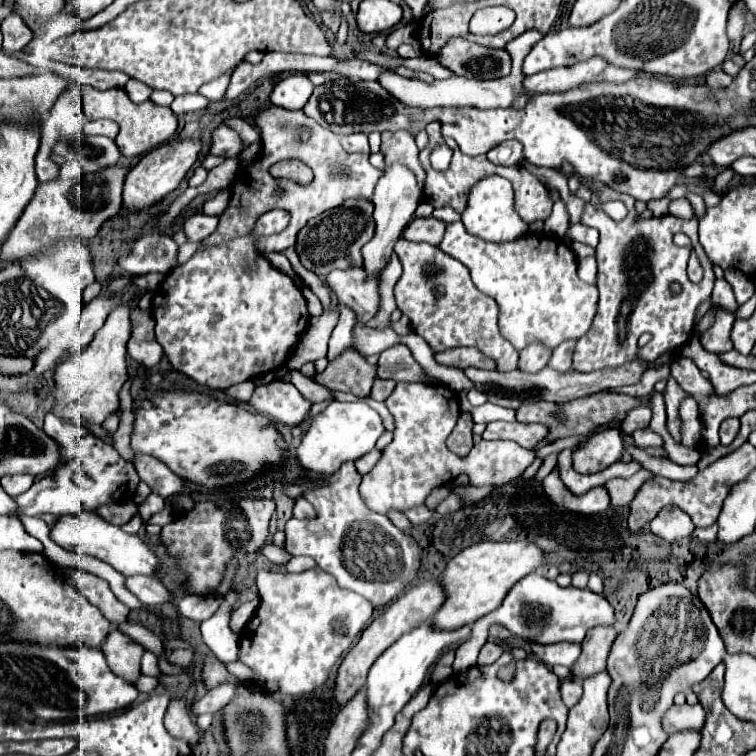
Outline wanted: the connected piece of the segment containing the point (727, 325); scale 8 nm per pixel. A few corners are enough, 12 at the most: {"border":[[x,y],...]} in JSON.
{"border":[[715,311],[715,321],[699,337],[711,353],[731,351],[733,313]]}

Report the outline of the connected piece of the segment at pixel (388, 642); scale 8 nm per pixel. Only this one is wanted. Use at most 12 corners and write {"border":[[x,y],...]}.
{"border":[[419,583],[359,637],[337,669],[339,707],[365,687],[375,659],[429,621],[443,587]]}

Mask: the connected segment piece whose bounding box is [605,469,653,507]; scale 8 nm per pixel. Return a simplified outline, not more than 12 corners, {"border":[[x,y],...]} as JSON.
{"border":[[647,469],[627,479],[611,479],[605,489],[613,507],[625,507],[633,501],[637,487],[647,477]]}

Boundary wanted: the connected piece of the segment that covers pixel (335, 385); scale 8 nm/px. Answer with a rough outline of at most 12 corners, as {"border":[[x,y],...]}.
{"border":[[347,347],[315,377],[335,391],[369,397],[377,365]]}

